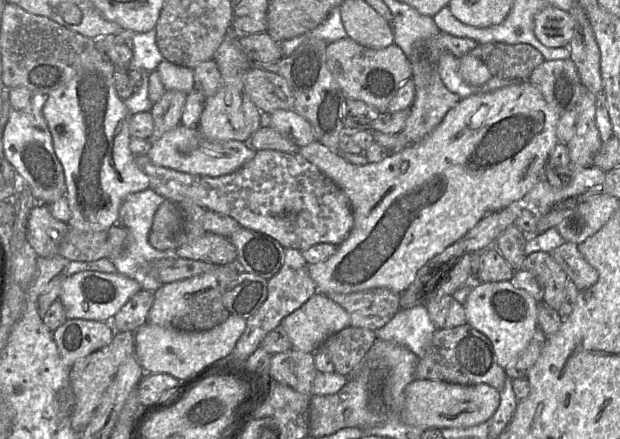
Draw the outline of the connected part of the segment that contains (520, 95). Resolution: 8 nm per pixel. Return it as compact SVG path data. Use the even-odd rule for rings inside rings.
M522 81L493 92L475 94L461 99L459 103L446 114L443 121L429 136L416 144L409 145L398 152L391 153L377 163L368 163L363 166L350 164L340 157L339 154L333 152L317 140L300 147L298 154L315 165L346 193L350 200L354 216L353 228L349 236L338 246L337 252L325 261L308 265L309 274L317 286L317 292L324 295L330 293L349 294L377 288L387 288L402 294L412 284L421 267L430 259L443 252L449 245L460 240L482 218L508 206L521 206L524 196L542 178L550 154L558 143L557 125L560 116L561 115L545 100L541 92L533 86L530 81Z

